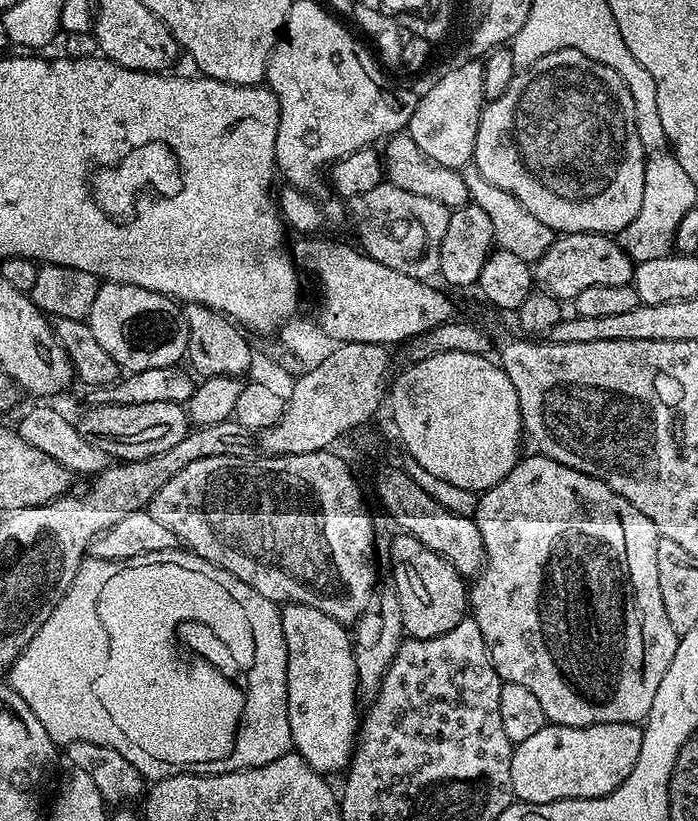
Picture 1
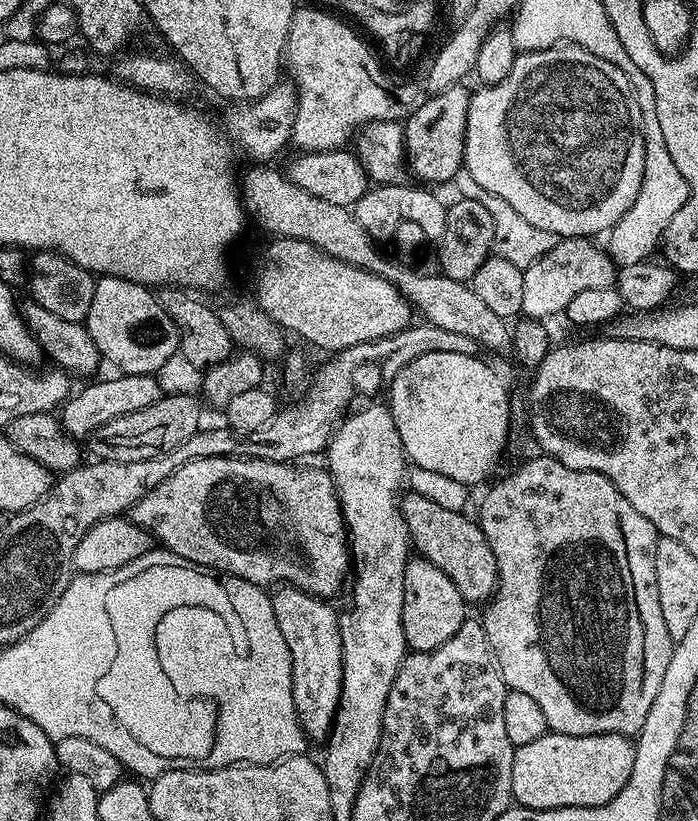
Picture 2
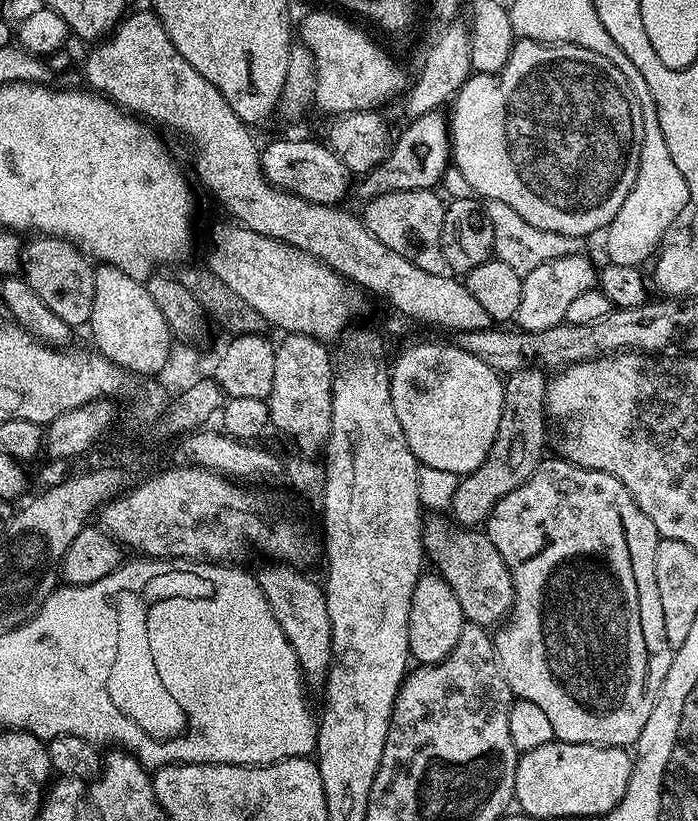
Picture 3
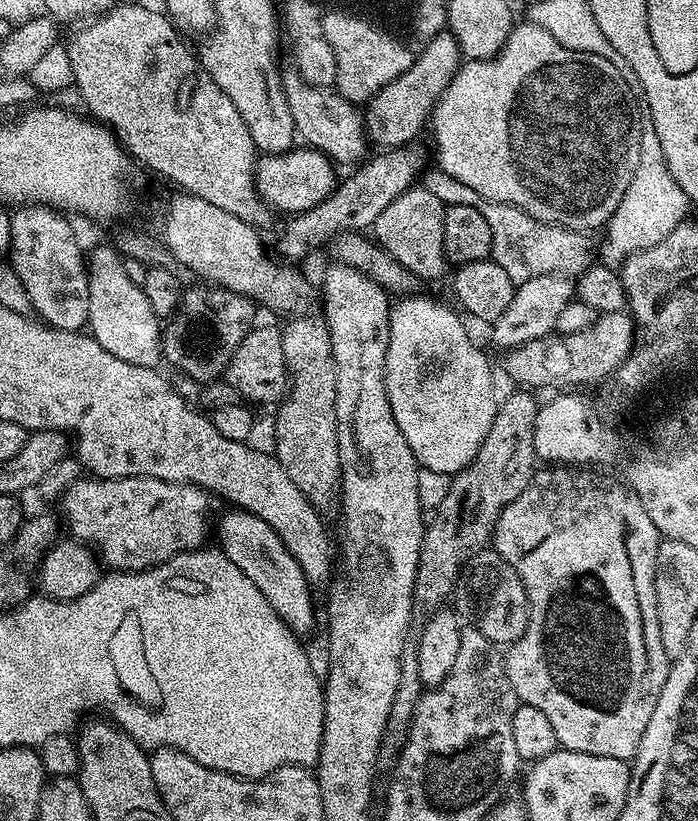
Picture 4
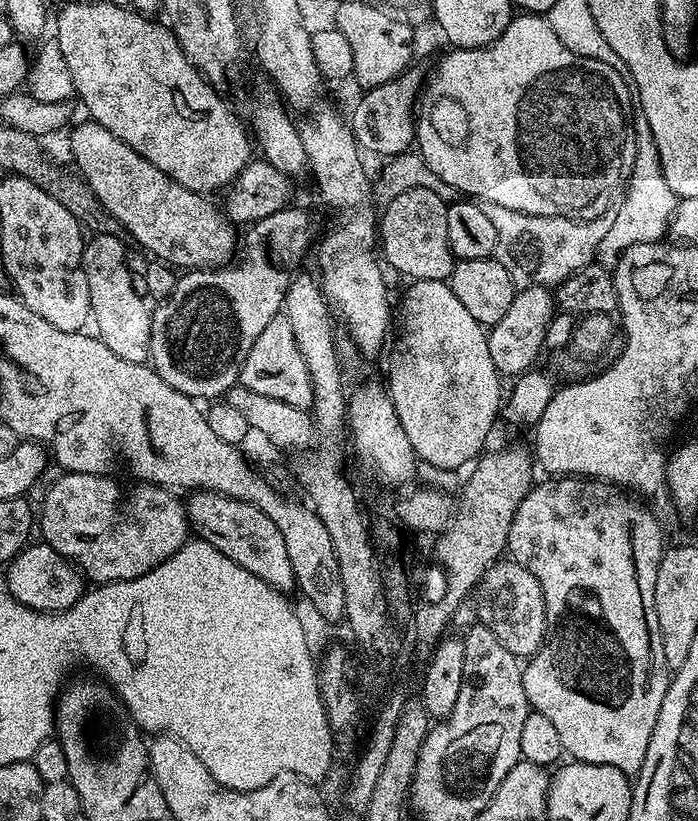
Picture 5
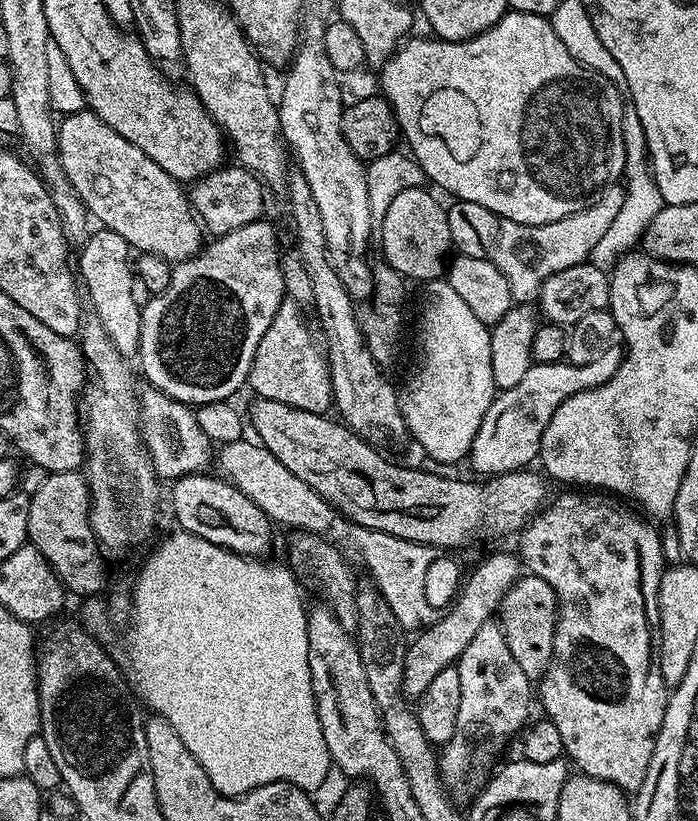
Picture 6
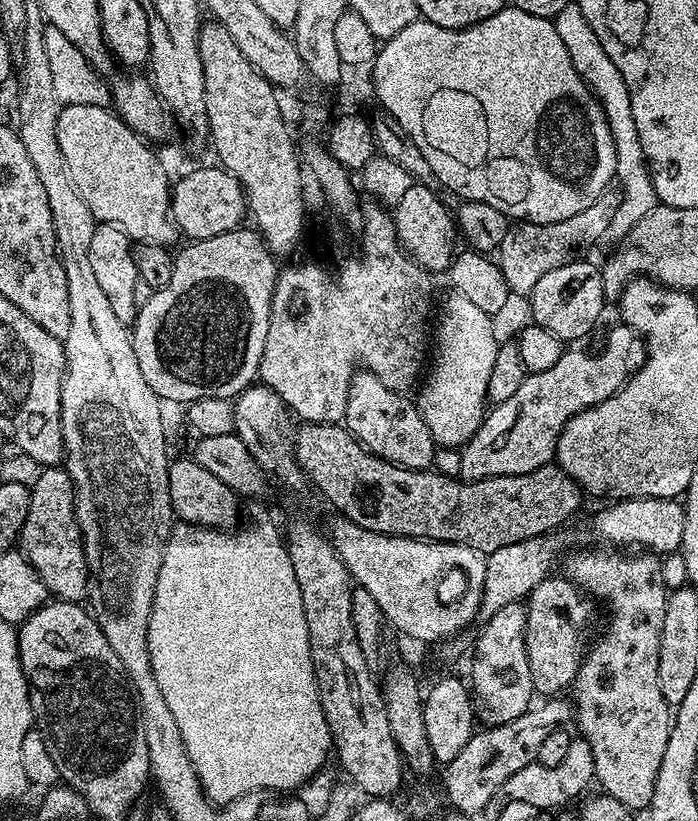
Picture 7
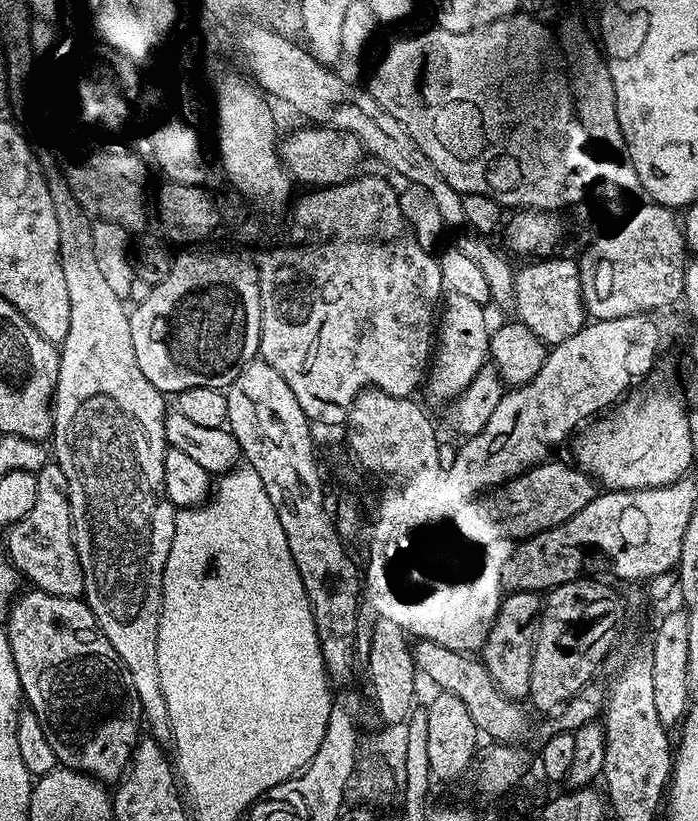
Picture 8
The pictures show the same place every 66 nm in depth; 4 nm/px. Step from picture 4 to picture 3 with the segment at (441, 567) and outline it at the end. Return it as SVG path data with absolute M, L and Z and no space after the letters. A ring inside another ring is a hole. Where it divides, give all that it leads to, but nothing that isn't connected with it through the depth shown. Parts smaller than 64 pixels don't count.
M505 381L503 385L502 417L499 419L498 432L491 444L490 454L482 462L482 466L478 466L478 470L457 483L450 505L451 517L463 527L481 525L501 498L529 480L530 474L545 455L544 442L548 420L544 400L547 387L542 384L513 386L509 381Z

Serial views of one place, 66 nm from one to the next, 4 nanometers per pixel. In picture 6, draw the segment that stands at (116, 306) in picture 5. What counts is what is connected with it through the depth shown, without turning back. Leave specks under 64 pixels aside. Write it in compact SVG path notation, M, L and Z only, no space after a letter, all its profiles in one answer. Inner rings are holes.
M100 226L89 235L88 241L79 249L80 268L78 264L78 274L88 286L93 304L96 306L96 314L100 318L99 325L107 332L108 337L115 344L116 349L126 358L132 358L140 350L140 314L142 306L134 302L134 256L128 247L126 238L122 234L114 234L114 230Z

